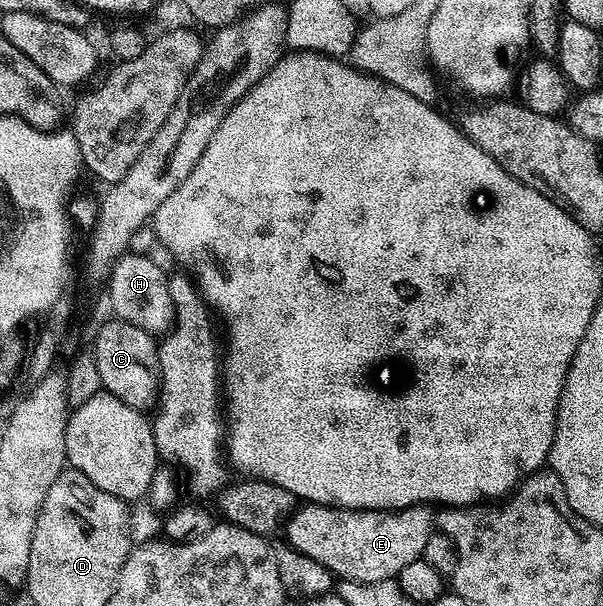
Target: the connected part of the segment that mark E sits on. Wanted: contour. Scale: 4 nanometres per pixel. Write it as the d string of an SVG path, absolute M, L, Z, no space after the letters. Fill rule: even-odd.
M300 504L288 515L283 530L291 549L310 556L310 560L318 560L337 579L386 582L395 579L406 564L423 558L426 540L434 533L434 514L428 506L411 506L405 510L344 510L341 506Z

